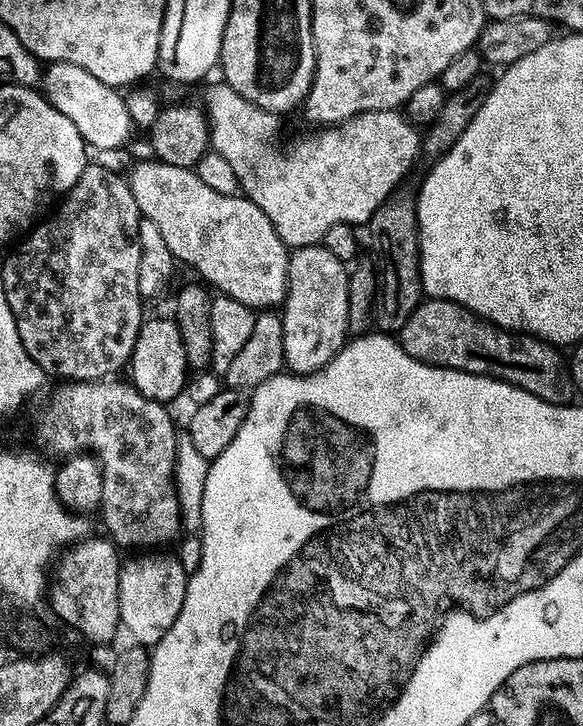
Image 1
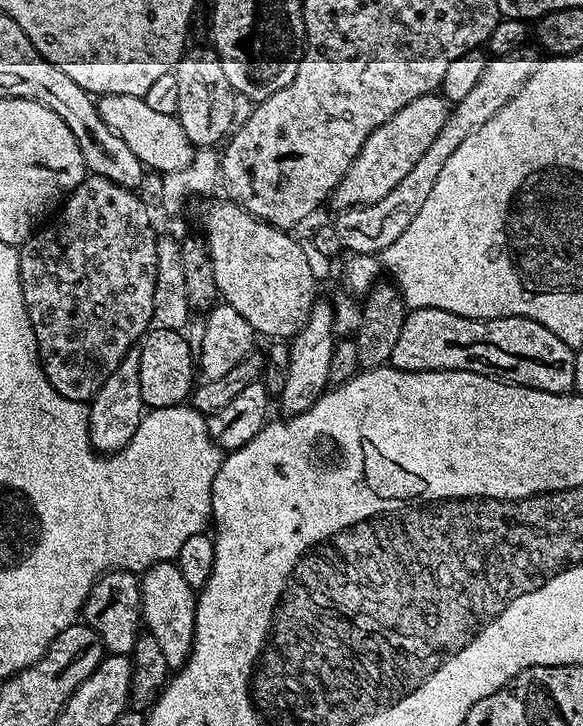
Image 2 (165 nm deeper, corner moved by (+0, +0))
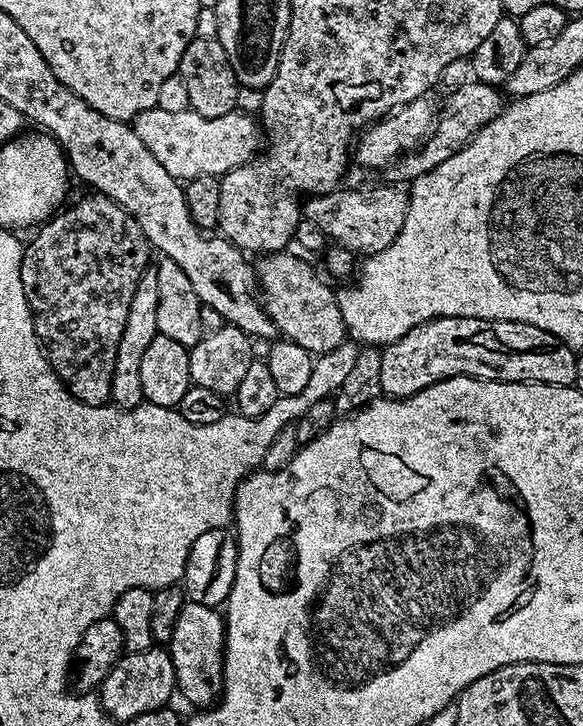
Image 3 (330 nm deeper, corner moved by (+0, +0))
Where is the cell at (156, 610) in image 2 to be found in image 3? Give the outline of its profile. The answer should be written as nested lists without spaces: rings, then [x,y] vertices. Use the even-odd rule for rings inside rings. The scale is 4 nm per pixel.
[[[186,602],[170,629],[172,636],[166,641],[166,647],[170,658],[174,662],[174,674],[179,695],[184,695],[192,706],[215,705],[224,687],[224,618],[217,609],[201,604]]]

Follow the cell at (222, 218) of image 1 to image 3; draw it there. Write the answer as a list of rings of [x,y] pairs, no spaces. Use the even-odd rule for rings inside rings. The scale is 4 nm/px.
[[[271,253],[257,265],[262,303],[285,339],[298,343],[316,356],[329,353],[347,337],[335,289],[324,284],[306,261],[290,253]]]

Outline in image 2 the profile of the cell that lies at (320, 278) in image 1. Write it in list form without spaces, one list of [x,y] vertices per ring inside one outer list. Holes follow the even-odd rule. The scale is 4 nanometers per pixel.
[[[317,299],[310,309],[308,320],[287,345],[289,350],[289,366],[285,374],[285,385],[278,395],[281,413],[296,416],[299,412],[310,410],[314,402],[323,396],[329,387],[330,356],[334,345],[332,334],[332,306],[327,299]]]

